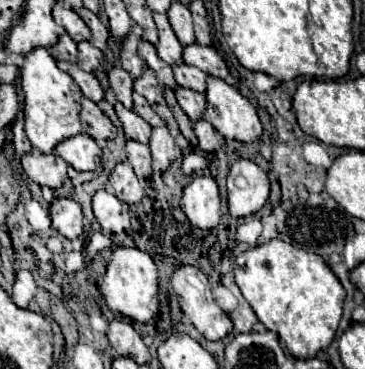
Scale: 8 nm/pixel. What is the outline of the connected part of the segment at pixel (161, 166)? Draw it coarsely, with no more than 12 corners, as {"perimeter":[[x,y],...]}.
{"perimeter":[[166,127],[152,129],[154,171],[182,155]]}

